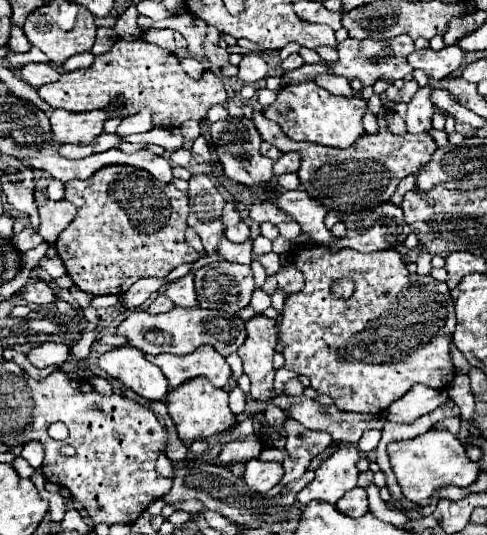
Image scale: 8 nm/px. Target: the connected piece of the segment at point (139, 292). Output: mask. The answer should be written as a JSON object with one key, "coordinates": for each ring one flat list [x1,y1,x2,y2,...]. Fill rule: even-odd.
{"coordinates":[[140,278,138,282,134,282,134,286,122,294,122,300,126,304,126,308,134,310,140,304,144,304,154,292,158,292,164,284,168,282,168,278]]}

